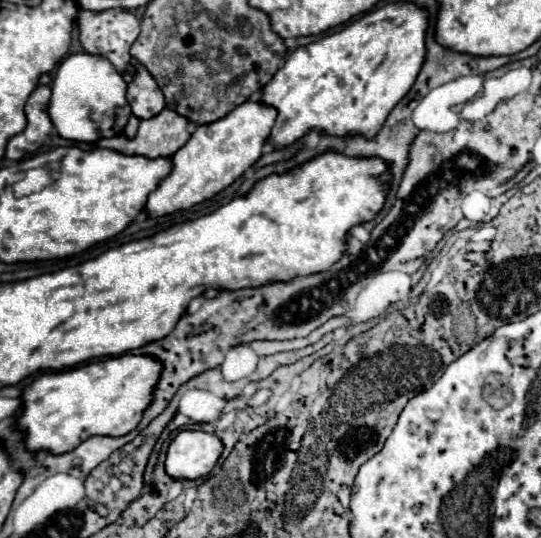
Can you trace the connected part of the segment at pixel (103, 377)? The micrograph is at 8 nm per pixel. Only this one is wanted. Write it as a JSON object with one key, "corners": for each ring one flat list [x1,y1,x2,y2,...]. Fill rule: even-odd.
{"corners":[[122,354,116,358,106,358,98,362,88,362,70,370,50,372,36,378,22,392,22,416,18,416,18,424,28,432,26,446,30,450,46,450,52,454,64,454,74,450,80,442,90,436,124,436,132,432,154,398,154,386,162,374,162,362,148,354]]}

